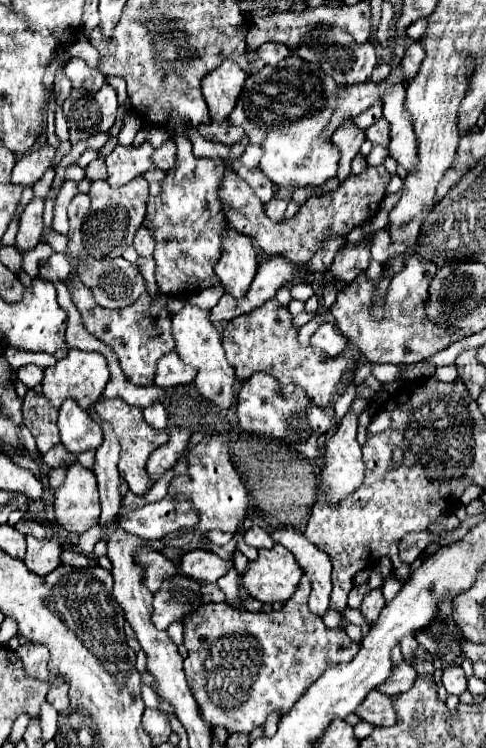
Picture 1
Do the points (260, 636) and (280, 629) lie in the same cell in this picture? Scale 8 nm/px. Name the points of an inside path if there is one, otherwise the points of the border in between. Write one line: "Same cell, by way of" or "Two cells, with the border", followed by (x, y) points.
Same cell, by way of (270, 634)

